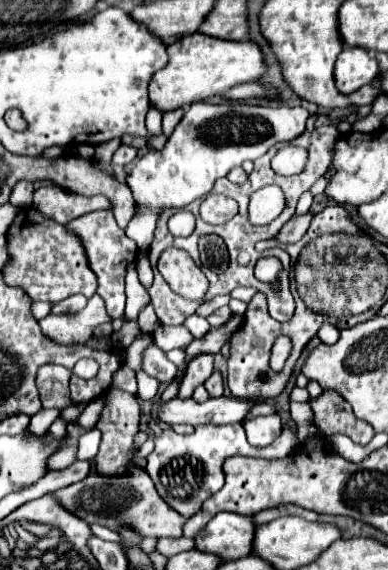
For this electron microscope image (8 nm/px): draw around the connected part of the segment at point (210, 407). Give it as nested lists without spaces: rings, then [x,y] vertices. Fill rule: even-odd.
[[[173,397],[171,401],[165,401],[159,407],[157,419],[167,425],[187,423],[187,425],[223,425],[223,423],[241,423],[247,415],[247,411],[255,405],[255,401],[241,401],[235,397],[217,397],[207,399],[205,403],[181,397]]]

